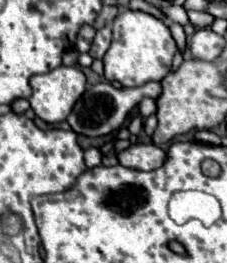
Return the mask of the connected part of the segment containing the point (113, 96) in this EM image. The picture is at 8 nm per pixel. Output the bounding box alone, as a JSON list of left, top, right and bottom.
[67,82,161,136]

